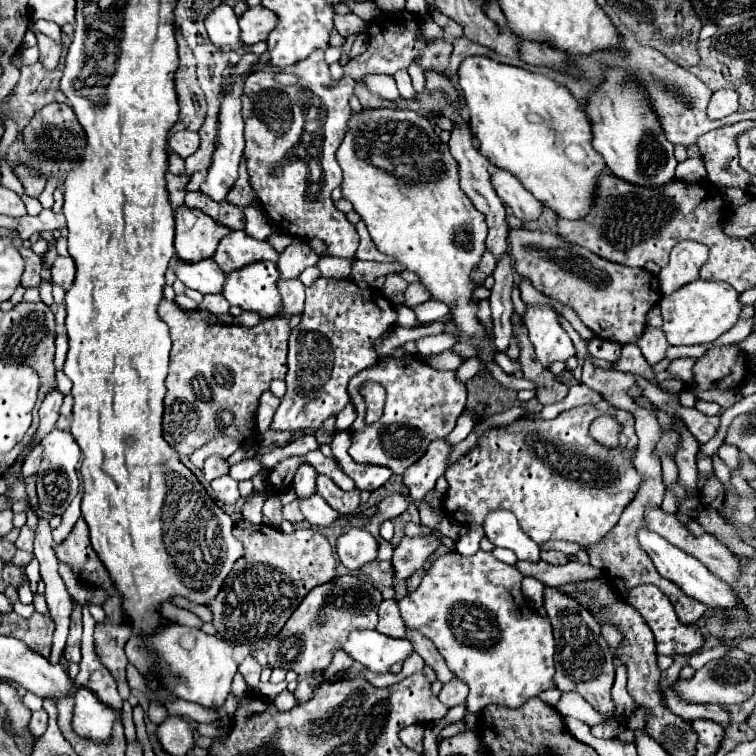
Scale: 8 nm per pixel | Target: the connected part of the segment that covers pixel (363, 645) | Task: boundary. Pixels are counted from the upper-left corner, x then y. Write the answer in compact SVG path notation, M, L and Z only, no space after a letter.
M377 630L351 634L343 650L371 672L389 672L393 664L405 662L413 654L413 644L405 638L391 638Z

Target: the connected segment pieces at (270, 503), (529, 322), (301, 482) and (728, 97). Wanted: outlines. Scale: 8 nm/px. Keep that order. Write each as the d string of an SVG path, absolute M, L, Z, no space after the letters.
M277 496L267 498L267 502L265 502L265 506L263 506L263 516L265 516L273 526L279 528L279 524L283 522L283 518L281 518L281 502L279 502Z
M527 304L523 324L529 332L529 340L535 348L539 362L549 368L551 362L565 362L575 354L569 334L563 330L557 312L549 304Z
M309 462L299 464L299 468L295 472L295 478L293 478L293 486L295 486L299 498L315 492L315 476L317 476L317 472Z
M717 90L713 92L711 100L709 100L709 106L707 106L707 116L711 120L717 120L717 118L725 118L729 114L733 114L737 110L737 94L735 90Z

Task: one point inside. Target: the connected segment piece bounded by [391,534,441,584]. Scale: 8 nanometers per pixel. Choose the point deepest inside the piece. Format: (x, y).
(410, 555)

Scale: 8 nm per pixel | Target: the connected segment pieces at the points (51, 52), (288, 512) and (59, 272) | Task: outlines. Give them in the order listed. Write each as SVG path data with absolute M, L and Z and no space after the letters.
M37 34L37 40L39 40L39 60L43 64L45 70L55 70L57 64L59 64L59 58L61 58L61 44L59 42L51 42L51 38L43 36L43 34Z
M291 502L291 504L283 506L283 518L289 520L289 522L299 522L299 520L303 520L303 516L301 516L301 512L299 512L299 504L297 504L297 502Z
M67 254L67 256L57 256L55 262L53 262L53 268L51 268L51 276L53 276L53 282L63 286L65 290L71 288L73 280L75 280L75 262L73 258Z

